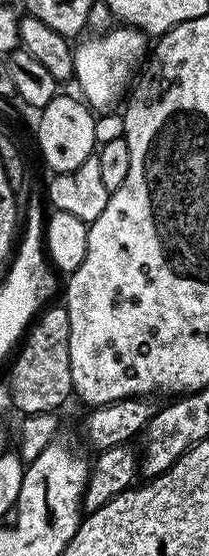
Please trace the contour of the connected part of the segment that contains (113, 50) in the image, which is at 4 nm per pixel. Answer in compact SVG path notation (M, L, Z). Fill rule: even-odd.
M117 26L104 35L87 38L74 50L74 81L77 82L91 110L98 113L113 110L127 96L131 85L141 72L150 51L147 34L130 26Z

